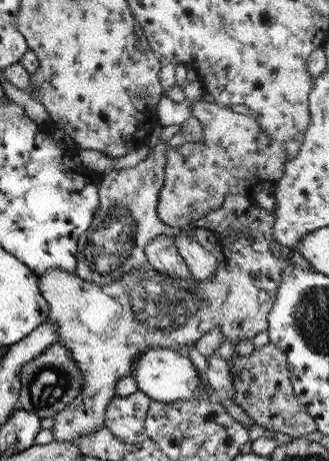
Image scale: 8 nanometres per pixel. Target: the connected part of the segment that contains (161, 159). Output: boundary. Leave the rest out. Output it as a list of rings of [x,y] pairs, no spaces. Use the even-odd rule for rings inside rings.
[[[158,139],[152,150],[135,165],[120,170],[113,169],[100,176],[100,181],[96,185],[99,208],[95,212],[91,226],[77,241],[77,264],[73,272],[77,278],[97,285],[106,285],[131,270],[141,269],[146,262],[145,246],[157,235],[193,235],[191,227],[172,228],[162,224],[157,218],[157,201],[164,182],[168,151],[166,145],[167,142]]]

